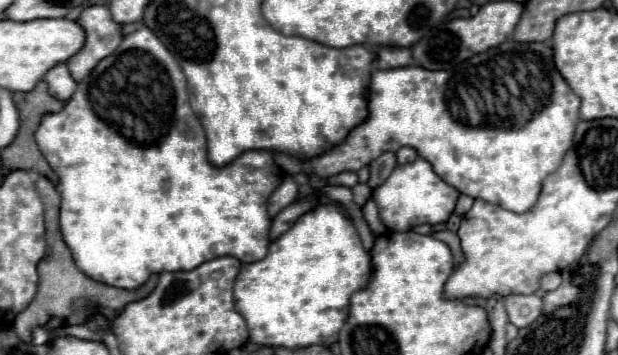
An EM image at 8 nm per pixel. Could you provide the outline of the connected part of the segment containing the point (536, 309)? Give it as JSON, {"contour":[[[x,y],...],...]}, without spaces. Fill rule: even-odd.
{"contour":[[[508,295],[504,307],[512,325],[528,327],[542,313],[542,299],[538,295]]]}

